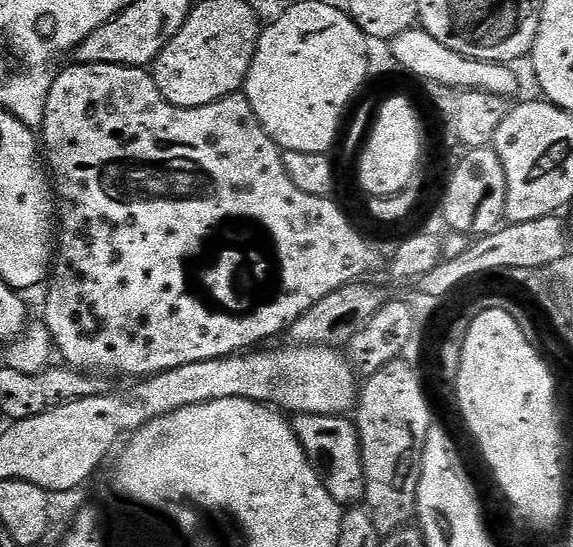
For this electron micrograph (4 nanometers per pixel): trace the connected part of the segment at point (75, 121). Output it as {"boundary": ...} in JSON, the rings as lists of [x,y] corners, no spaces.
{"boundary":[[[77,63],[66,69],[62,75],[58,74],[51,85],[51,93],[47,97],[47,109],[45,110],[45,121],[43,132],[43,151],[47,156],[47,167],[51,172],[51,182],[55,188],[55,199],[59,204],[59,246],[55,251],[55,262],[51,267],[51,278],[48,280],[47,288],[49,292],[45,295],[45,316],[43,322],[47,329],[53,334],[53,346],[56,354],[62,355],[64,362],[68,366],[86,373],[101,373],[97,371],[106,371],[109,375],[133,375],[129,377],[148,377],[158,375],[160,371],[170,371],[179,365],[191,365],[195,361],[207,361],[208,359],[222,359],[225,355],[235,355],[244,352],[246,349],[256,348],[264,339],[269,339],[272,335],[277,335],[289,328],[292,323],[315,301],[323,301],[327,293],[335,293],[343,285],[360,280],[377,263],[377,255],[373,252],[373,247],[353,228],[353,223],[333,204],[332,198],[311,197],[311,193],[303,193],[303,189],[295,186],[295,181],[287,177],[285,168],[285,156],[282,148],[277,146],[268,133],[263,129],[259,117],[251,109],[247,97],[243,93],[228,95],[211,105],[203,105],[195,109],[186,107],[176,107],[171,105],[159,93],[155,85],[152,74],[143,67],[128,67],[127,65],[91,65],[90,63]]]}

